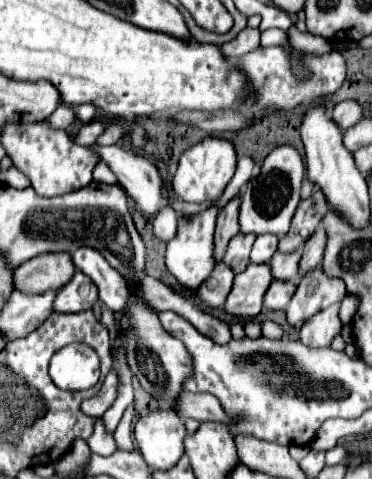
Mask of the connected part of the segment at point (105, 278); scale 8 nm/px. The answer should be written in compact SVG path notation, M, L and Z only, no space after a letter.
M77 248L73 254L73 264L77 270L85 272L99 288L99 300L105 302L111 310L119 312L127 304L127 290L125 290L125 278L117 274L105 258L101 258L99 250Z

